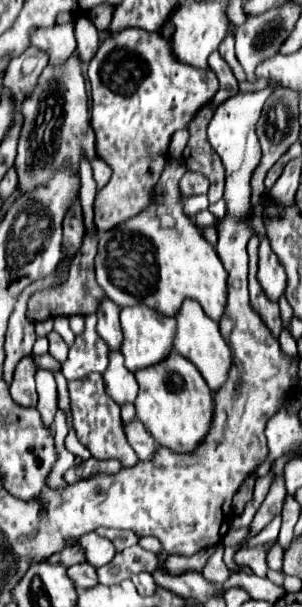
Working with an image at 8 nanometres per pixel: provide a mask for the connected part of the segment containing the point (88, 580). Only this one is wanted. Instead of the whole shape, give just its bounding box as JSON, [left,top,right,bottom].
[67,564,97,590]

